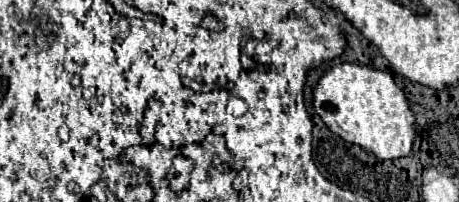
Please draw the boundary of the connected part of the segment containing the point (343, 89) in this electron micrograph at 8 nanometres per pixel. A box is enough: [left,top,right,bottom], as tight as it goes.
[312,62,416,160]

